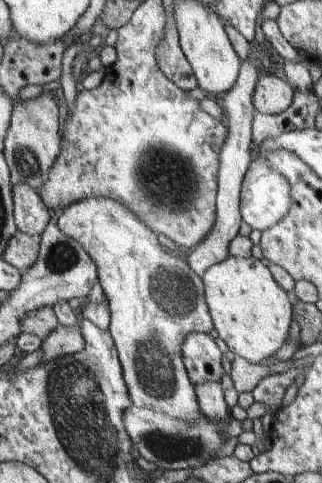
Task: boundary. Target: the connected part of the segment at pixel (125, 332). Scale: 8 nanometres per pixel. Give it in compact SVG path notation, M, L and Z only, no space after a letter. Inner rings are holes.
M87 198L71 204L60 214L59 229L76 239L96 261L100 284L110 305L110 327L122 361L124 380L130 398L138 407L154 409L190 424L207 419L202 412L198 393L190 380L182 358L183 340L193 332L207 333L214 321L206 300L203 278L191 269L188 262L165 253L157 234L151 231L128 206L111 198Z

